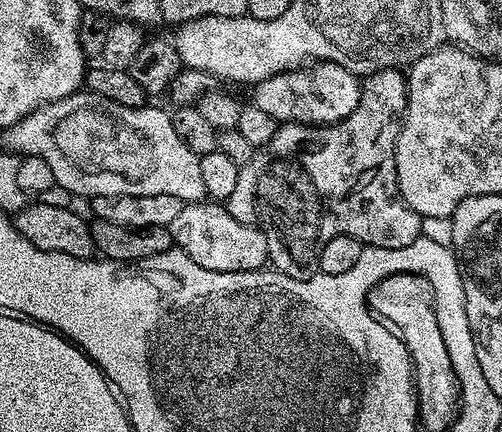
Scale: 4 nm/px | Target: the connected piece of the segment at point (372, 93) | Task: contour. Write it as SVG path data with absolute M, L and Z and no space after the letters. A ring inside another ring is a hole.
M399 68L379 70L377 73L368 74L362 79L359 103L357 108L353 108L353 112L348 118L335 122L331 126L306 126L300 122L284 122L276 129L273 140L269 140L269 144L258 147L252 153L255 155L247 163L244 161L240 165L237 184L233 187L233 196L229 196L225 200L225 205L234 218L241 220L241 224L249 224L263 233L267 245L267 257L274 269L280 270L282 274L290 278L313 277L319 269L319 257L325 248L325 244L329 244L329 240L333 240L333 236L341 236L342 234L353 236L358 242L363 243L364 247L376 246L377 248L405 248L405 244L413 244L413 240L421 237L424 233L424 219L420 218L417 212L410 210L403 203L403 199L399 197L399 185L397 184L397 172L395 171L395 141L403 127L406 107L407 79L404 71Z

